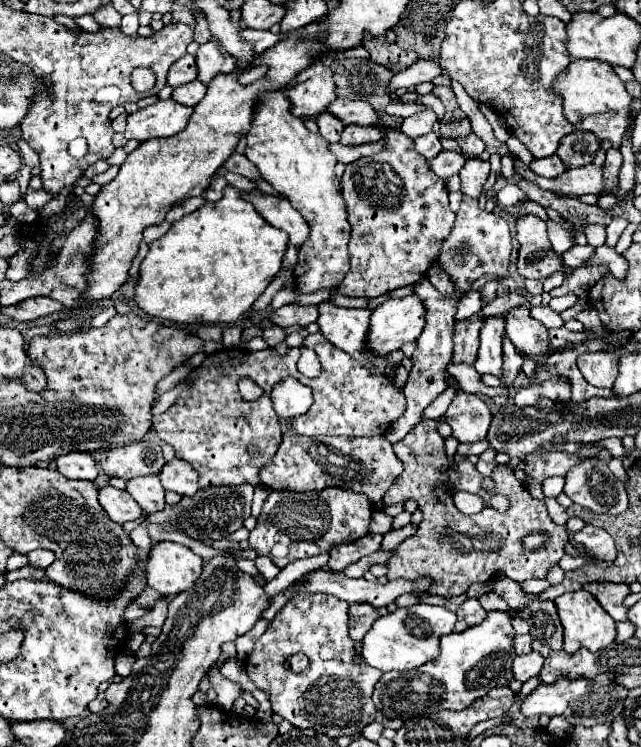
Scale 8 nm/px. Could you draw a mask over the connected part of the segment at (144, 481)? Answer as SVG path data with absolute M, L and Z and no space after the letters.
M138 476L128 482L126 486L128 494L140 504L140 508L146 514L154 514L164 508L164 488L158 480L158 476Z

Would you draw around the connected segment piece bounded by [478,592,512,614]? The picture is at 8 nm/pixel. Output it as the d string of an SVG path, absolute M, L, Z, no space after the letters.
M488 592L488 594L482 594L480 598L480 604L486 612L492 612L492 610L506 610L508 614L512 614L512 610L506 606L506 602L502 598L498 598L494 592Z

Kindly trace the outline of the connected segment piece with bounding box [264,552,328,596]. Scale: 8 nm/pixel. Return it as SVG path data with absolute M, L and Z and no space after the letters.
M324 552L324 554L320 554L320 556L310 556L310 558L304 558L304 560L296 560L296 562L292 562L292 564L288 564L286 568L282 568L280 574L264 586L264 590L270 592L272 596L276 596L278 592L286 590L294 580L302 578L302 576L308 574L310 570L316 570L316 568L326 566L326 562L328 562L328 552Z

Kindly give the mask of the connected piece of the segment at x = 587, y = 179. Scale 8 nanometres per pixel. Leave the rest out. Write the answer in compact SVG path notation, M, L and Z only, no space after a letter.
M514 160L516 170L520 172L522 178L532 180L534 184L538 184L542 190L550 190L550 192L562 192L566 196L582 196L582 194L602 194L604 192L604 172L602 166L590 164L584 168L572 168L566 170L562 176L558 178L542 178L536 176L526 164L522 164L520 160Z

